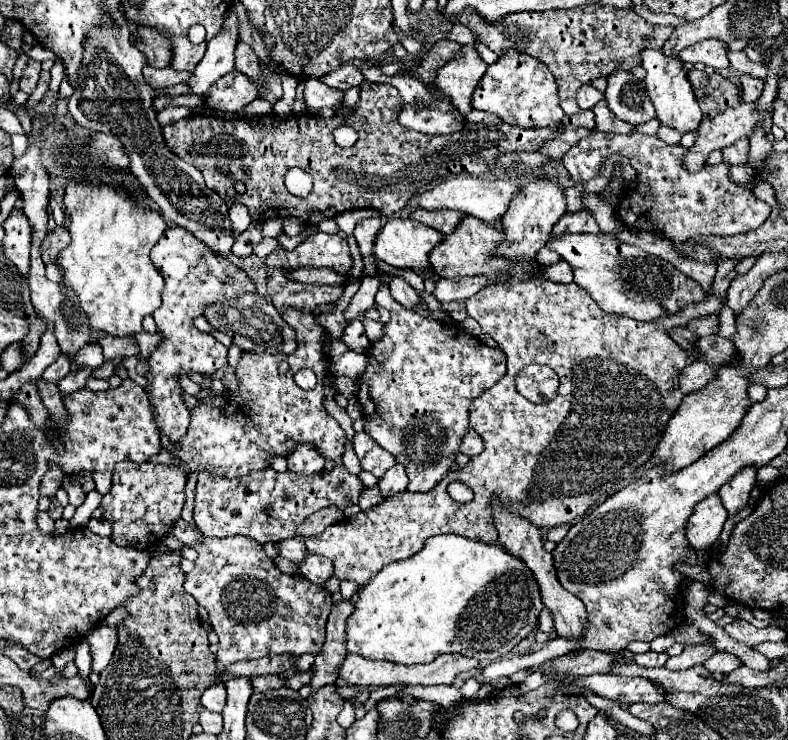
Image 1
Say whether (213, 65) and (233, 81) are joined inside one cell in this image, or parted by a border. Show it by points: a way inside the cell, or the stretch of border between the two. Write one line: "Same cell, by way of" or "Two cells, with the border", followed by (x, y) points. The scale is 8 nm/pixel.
Two cells, with the border (203, 96), (220, 76), (235, 69)

